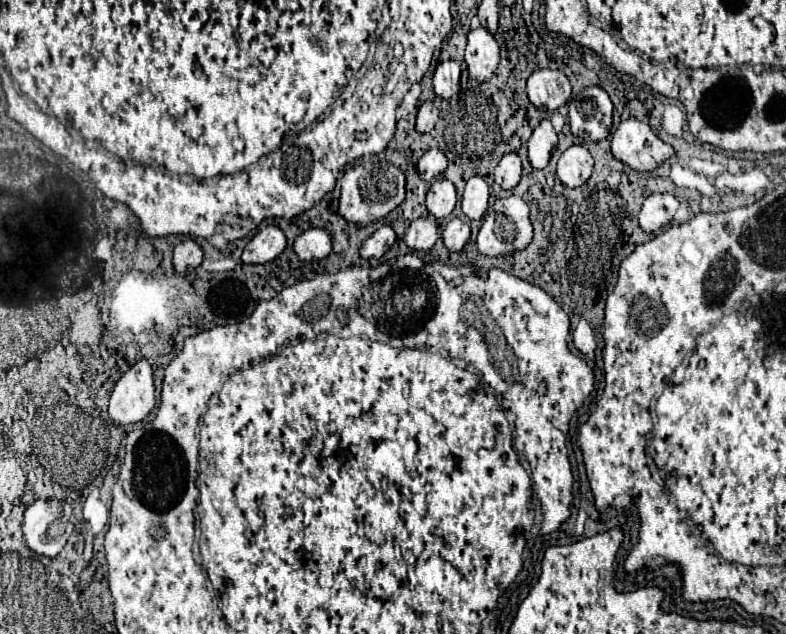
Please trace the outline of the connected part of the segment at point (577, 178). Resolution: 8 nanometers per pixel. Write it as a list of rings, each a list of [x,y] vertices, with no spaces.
[[[585,146],[567,148],[557,162],[557,178],[567,188],[583,186],[593,172],[593,158]]]

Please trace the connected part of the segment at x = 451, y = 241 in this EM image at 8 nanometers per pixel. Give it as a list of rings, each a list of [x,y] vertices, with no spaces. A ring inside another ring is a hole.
[[[453,218],[443,230],[443,244],[449,252],[461,252],[469,242],[469,222],[461,218]]]

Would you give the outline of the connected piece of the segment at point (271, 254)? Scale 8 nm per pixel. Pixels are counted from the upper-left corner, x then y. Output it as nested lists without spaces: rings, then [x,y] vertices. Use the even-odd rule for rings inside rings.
[[[265,226],[261,228],[253,240],[245,246],[241,260],[243,264],[267,264],[273,262],[287,246],[287,238],[279,226]]]

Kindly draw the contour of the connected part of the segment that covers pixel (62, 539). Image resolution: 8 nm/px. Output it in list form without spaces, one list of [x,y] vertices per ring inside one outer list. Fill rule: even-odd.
[[[35,500],[23,514],[23,538],[37,556],[55,558],[73,532],[73,508],[67,502]]]

